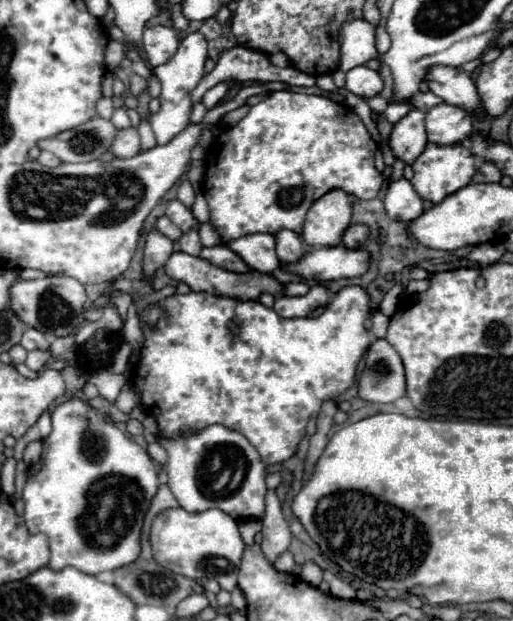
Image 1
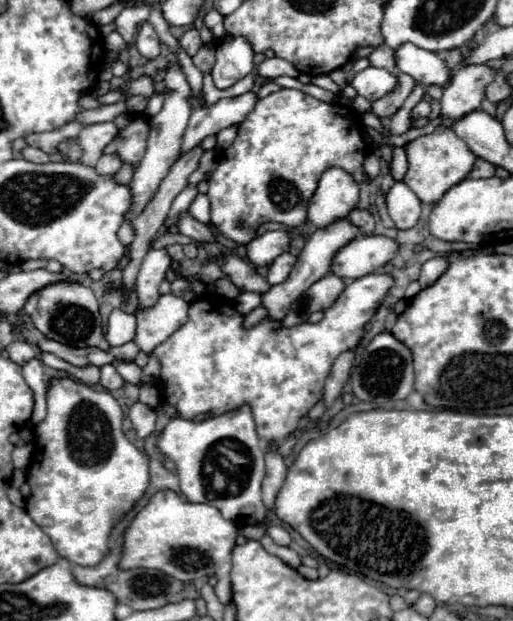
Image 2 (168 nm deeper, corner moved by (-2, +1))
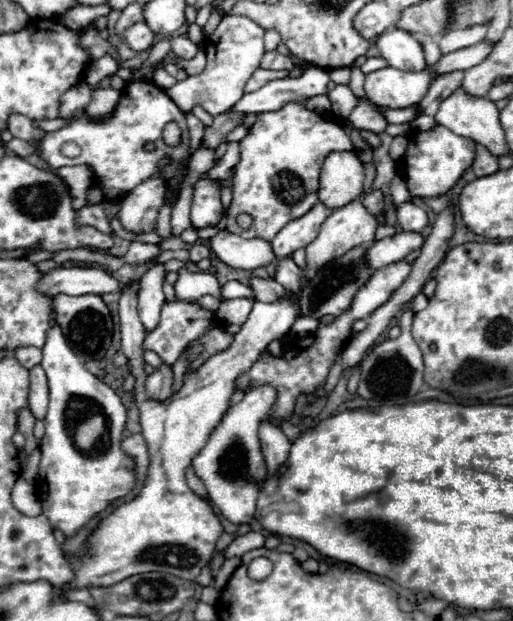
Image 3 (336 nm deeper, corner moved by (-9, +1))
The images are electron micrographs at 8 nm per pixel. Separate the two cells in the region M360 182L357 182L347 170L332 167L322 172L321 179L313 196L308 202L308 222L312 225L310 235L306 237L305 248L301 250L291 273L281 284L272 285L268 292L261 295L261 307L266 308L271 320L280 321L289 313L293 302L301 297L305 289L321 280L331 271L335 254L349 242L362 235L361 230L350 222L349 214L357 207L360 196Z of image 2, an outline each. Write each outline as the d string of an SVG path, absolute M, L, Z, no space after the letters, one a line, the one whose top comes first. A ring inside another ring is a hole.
M338 167L326 169L308 202L308 222L313 228L324 228L349 216L357 207L360 187L360 182L347 170Z
M347 217L335 220L335 222L324 228L313 228L310 235L306 237L305 248L298 255L297 261L295 261L286 280L281 282L281 284L272 285L268 292L261 295L260 305L266 308L269 319L275 321L283 320L285 315L289 313L293 302L296 302L301 297L302 292L305 292L305 289L310 288L310 285L317 282L317 280L321 280L322 276L327 276L330 273L335 254L360 235L362 235L361 230L353 225Z

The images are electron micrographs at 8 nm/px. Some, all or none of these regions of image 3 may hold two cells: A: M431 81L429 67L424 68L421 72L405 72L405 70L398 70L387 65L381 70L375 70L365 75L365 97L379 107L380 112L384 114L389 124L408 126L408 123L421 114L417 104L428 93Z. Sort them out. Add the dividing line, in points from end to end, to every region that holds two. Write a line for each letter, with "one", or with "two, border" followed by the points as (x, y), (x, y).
A: two, border (416, 105), (397, 108), (379, 107)

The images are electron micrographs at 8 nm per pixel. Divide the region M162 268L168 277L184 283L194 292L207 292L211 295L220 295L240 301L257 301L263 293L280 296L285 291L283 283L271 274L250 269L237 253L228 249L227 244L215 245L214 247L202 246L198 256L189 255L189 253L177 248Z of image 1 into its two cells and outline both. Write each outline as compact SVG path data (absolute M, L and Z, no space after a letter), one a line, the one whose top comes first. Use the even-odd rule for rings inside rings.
M227 244L215 245L214 247L202 246L198 257L213 263L213 265L218 265L221 269L228 269L234 273L246 273L247 270L250 270L250 267L245 264L245 261L237 253L228 249Z
M179 248L175 249L175 252L171 254L162 268L168 277L184 283L194 292L207 292L211 295L220 295L240 301L257 301L263 293L280 296L285 291L285 285L271 274L261 273L255 269L247 270L246 273L234 273L228 269L221 269L218 265L213 265L213 263L201 257L189 255L189 253L185 253Z

